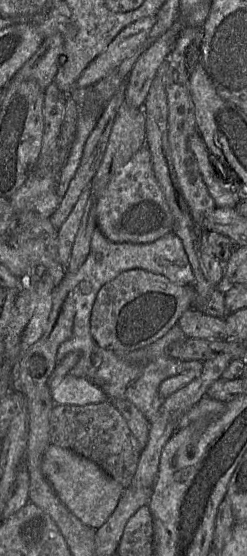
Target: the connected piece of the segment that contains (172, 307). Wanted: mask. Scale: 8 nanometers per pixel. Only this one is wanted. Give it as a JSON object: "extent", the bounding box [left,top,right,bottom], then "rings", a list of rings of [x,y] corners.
{"extent":[90,269,195,353],"rings":[[[143,269],[122,272],[99,290],[91,311],[90,332],[102,348],[127,353],[144,348],[164,337],[181,315],[193,308],[195,287],[177,285],[165,276]]]}

